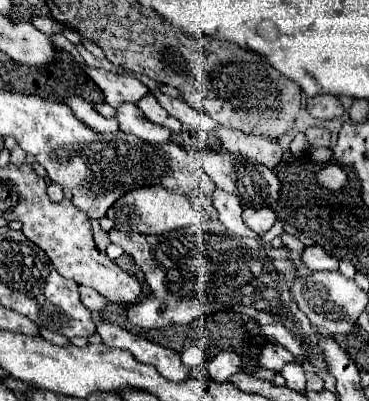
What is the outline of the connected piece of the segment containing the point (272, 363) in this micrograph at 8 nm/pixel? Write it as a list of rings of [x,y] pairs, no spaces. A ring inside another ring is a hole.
[[[263,343],[261,353],[259,353],[259,365],[275,373],[279,373],[281,367],[291,363],[293,359],[295,357],[289,351],[285,351],[281,345],[275,345],[275,343]]]

